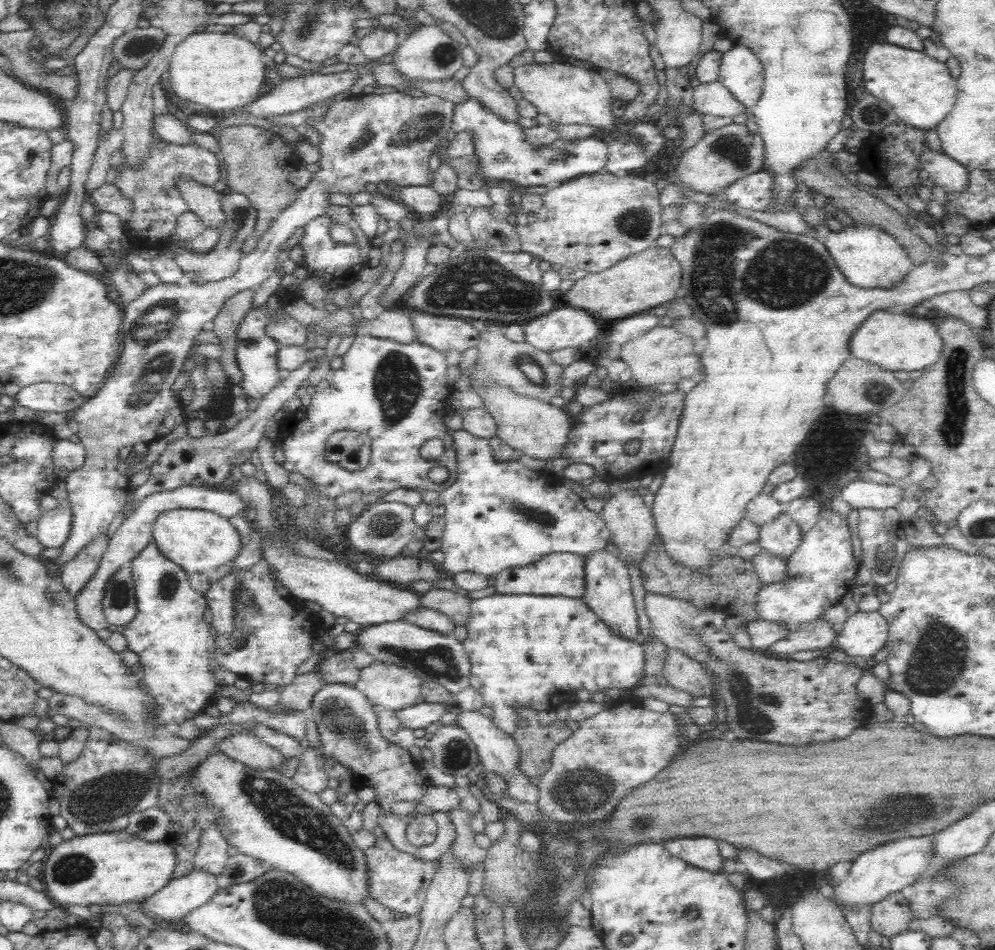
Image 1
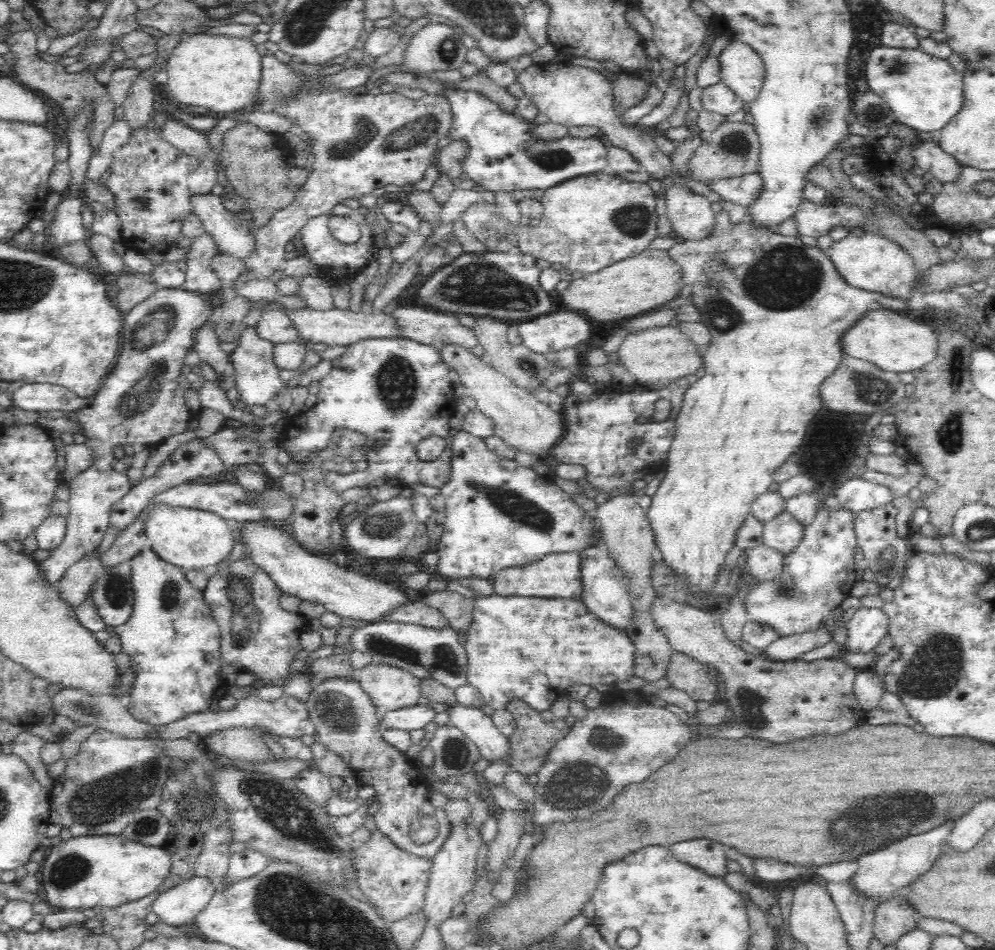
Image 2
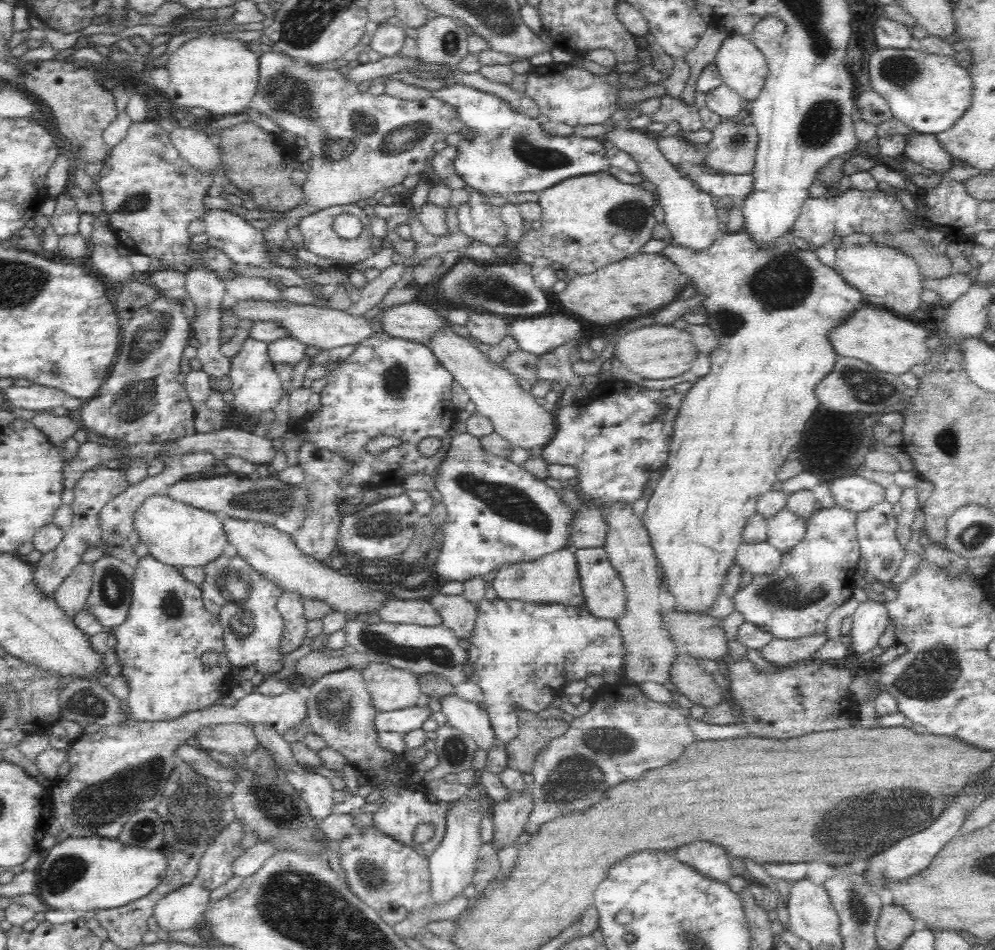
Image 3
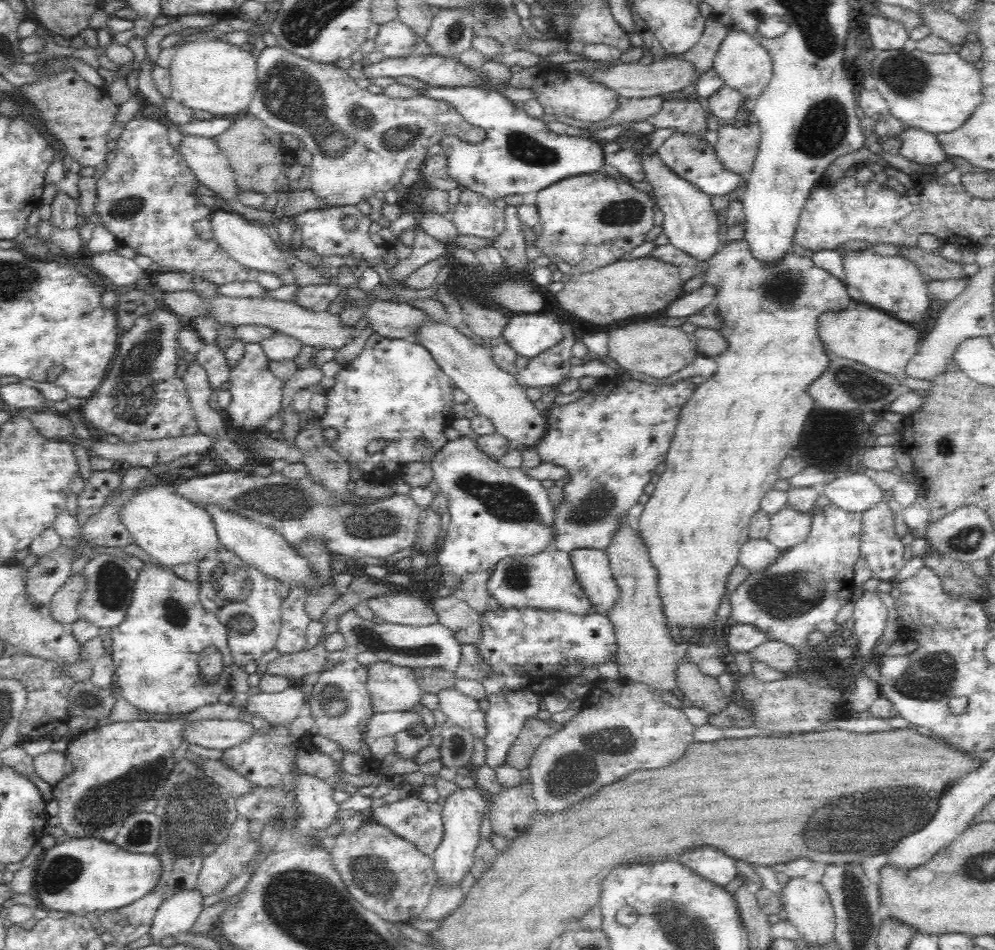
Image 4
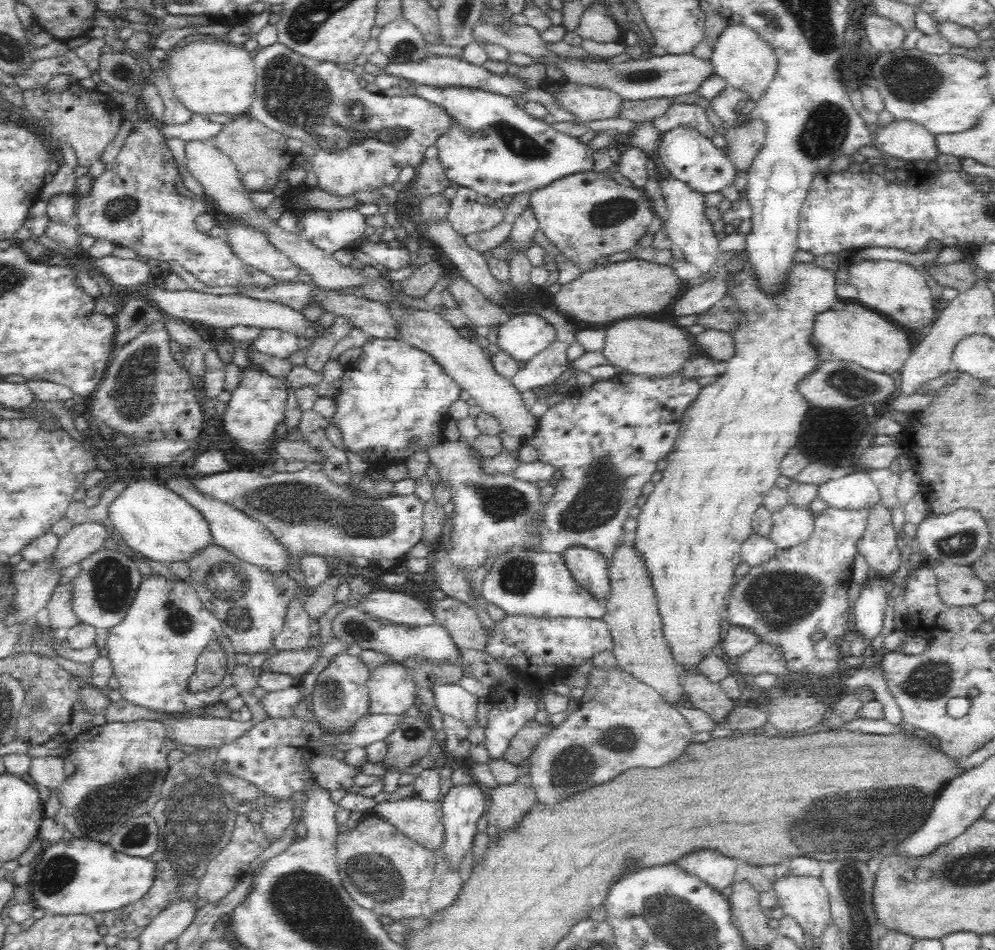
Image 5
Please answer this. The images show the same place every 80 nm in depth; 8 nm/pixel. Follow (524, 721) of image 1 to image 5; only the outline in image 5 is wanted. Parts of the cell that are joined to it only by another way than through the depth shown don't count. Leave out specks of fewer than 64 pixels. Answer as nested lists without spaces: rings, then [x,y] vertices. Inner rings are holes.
[[[534,719],[526,722],[526,725],[512,738],[512,742],[510,742],[510,746],[508,746],[508,751],[504,754],[503,760],[518,768],[524,767],[526,763],[523,762],[529,760],[536,746],[554,728],[551,724],[540,724]]]

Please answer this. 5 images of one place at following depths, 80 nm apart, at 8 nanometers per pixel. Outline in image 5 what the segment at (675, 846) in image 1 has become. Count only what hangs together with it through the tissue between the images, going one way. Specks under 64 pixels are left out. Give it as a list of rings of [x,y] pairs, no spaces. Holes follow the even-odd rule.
[[[700,850],[680,858],[678,866],[682,866],[690,874],[695,874],[712,888],[722,891],[733,884],[737,863],[734,864],[732,858],[726,858],[716,850]]]

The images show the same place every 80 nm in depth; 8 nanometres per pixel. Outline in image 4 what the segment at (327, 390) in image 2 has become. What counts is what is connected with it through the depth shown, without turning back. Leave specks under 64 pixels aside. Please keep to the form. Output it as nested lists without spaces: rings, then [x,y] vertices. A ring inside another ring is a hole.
[[[373,333],[366,340],[362,351],[347,365],[342,366],[342,370],[333,378],[334,385],[324,392],[326,412],[319,416],[318,425],[322,431],[326,428],[336,430],[338,435],[335,439],[324,438],[324,441],[350,465],[350,470],[359,470],[364,480],[387,482],[391,486],[402,478],[402,470],[409,464],[422,462],[431,466],[434,455],[449,441],[444,430],[452,425],[452,407],[455,405],[452,401],[452,392],[455,383],[440,368],[430,351],[420,344],[401,339],[388,339]],[[378,438],[395,441],[390,441],[385,449],[374,456],[366,451],[366,445]]]

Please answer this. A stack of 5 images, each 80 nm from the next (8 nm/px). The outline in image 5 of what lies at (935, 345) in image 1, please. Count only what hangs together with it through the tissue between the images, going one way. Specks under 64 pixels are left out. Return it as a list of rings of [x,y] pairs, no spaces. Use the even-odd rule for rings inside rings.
[[[858,303],[845,305],[839,310],[821,312],[815,318],[814,325],[814,339],[818,344],[830,349],[835,358],[855,362],[866,370],[895,377],[914,350],[907,332],[906,328],[891,322],[881,313],[862,308]]]

